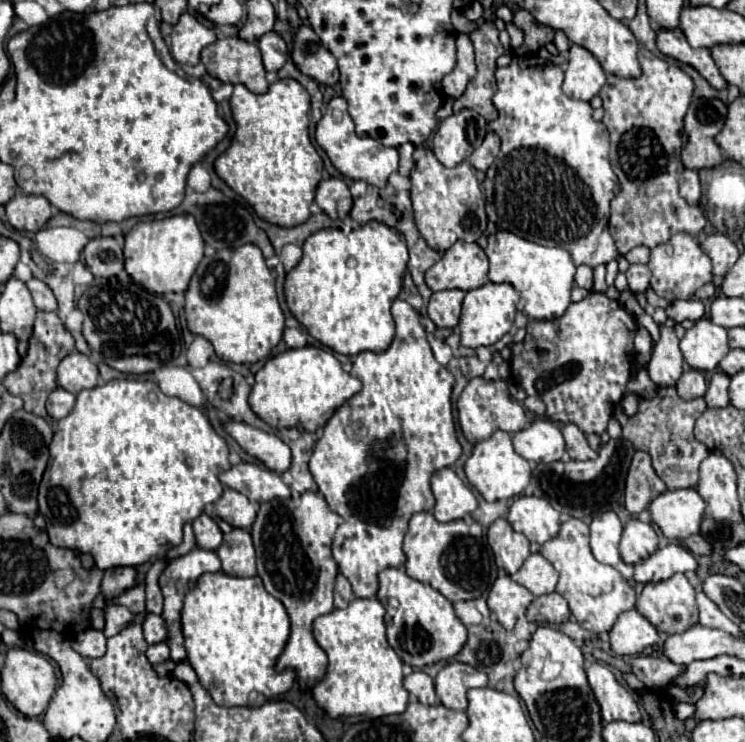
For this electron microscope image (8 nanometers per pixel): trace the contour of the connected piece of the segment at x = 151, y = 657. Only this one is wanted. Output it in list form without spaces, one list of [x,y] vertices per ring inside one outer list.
[[[159,642],[159,644],[149,646],[149,650],[147,650],[147,660],[149,660],[151,664],[161,664],[161,662],[169,660],[169,648],[167,648],[167,644],[165,644],[165,642]]]

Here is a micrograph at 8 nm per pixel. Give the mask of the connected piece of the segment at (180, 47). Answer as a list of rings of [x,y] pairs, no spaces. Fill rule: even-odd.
[[[183,12],[171,32],[171,54],[179,64],[199,64],[199,54],[205,46],[215,42],[215,30],[203,26],[195,16]]]

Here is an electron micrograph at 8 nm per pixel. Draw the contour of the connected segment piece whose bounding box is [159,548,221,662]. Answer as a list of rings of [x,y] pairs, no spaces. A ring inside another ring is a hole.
[[[193,548],[189,554],[181,556],[181,558],[175,558],[167,564],[167,568],[163,570],[163,578],[159,580],[159,586],[161,586],[161,592],[163,592],[163,598],[165,598],[165,606],[163,606],[163,620],[167,622],[167,644],[171,648],[171,660],[173,662],[183,662],[187,652],[185,652],[185,646],[183,646],[183,632],[181,632],[181,608],[183,608],[183,600],[185,600],[185,594],[197,584],[199,576],[205,574],[205,572],[219,572],[221,570],[221,560],[217,556],[217,552],[213,550],[203,550],[203,548]]]

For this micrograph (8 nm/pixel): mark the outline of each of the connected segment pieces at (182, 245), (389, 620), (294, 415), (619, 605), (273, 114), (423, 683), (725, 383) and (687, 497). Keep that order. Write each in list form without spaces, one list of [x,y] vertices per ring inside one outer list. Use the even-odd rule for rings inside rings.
[[[179,214],[163,220],[141,222],[125,236],[125,270],[149,292],[185,292],[191,276],[203,260],[203,238],[198,224],[189,214]]]
[[[385,568],[379,574],[379,602],[385,606],[387,640],[401,660],[413,668],[423,668],[453,658],[467,642],[467,628],[457,618],[453,604],[429,584],[413,580],[403,568]]]
[[[315,346],[285,350],[265,362],[255,374],[255,386],[249,394],[251,410],[273,428],[293,428],[301,424],[301,432],[323,428],[333,412],[361,390],[361,382],[341,368],[341,362]]]
[[[571,518],[563,522],[559,534],[541,546],[541,554],[555,566],[559,572],[557,592],[569,602],[569,610],[577,618],[579,626],[591,632],[609,632],[617,620],[617,616],[635,606],[637,594],[629,580],[625,580],[613,566],[601,564],[595,560],[589,548],[589,526]]]
[[[293,78],[277,80],[261,96],[237,84],[231,110],[237,132],[231,148],[215,160],[217,176],[241,194],[259,218],[283,228],[303,224],[311,216],[309,208],[323,172],[323,160],[309,138],[309,92]]]
[[[415,670],[413,674],[409,674],[405,678],[405,688],[419,698],[421,704],[433,706],[437,704],[437,694],[435,694],[435,686],[433,686],[433,678],[421,670]]]
[[[715,374],[711,378],[711,384],[707,388],[707,394],[705,394],[705,402],[709,408],[725,408],[729,406],[729,376],[727,374]]]
[[[685,488],[663,492],[647,510],[671,542],[681,542],[691,534],[699,534],[705,506],[705,500],[695,488]]]

